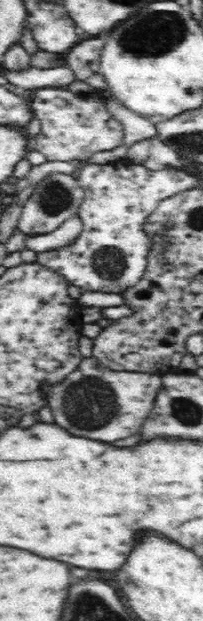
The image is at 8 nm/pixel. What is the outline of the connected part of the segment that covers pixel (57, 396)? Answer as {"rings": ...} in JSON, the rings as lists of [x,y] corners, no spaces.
{"rings":[[[85,358],[67,381],[50,390],[50,407],[55,423],[75,437],[87,437],[103,443],[131,437],[139,432],[153,411],[162,391],[165,374],[113,371],[93,358]]]}

